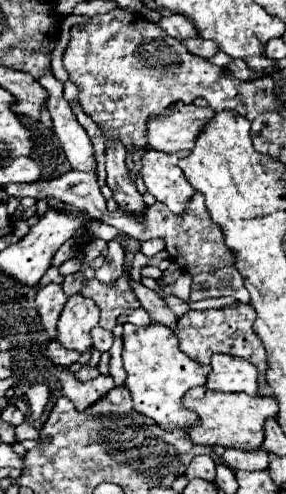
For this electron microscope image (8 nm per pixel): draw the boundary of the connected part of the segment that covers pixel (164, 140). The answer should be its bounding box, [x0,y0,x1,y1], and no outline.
[148,103,216,153]

